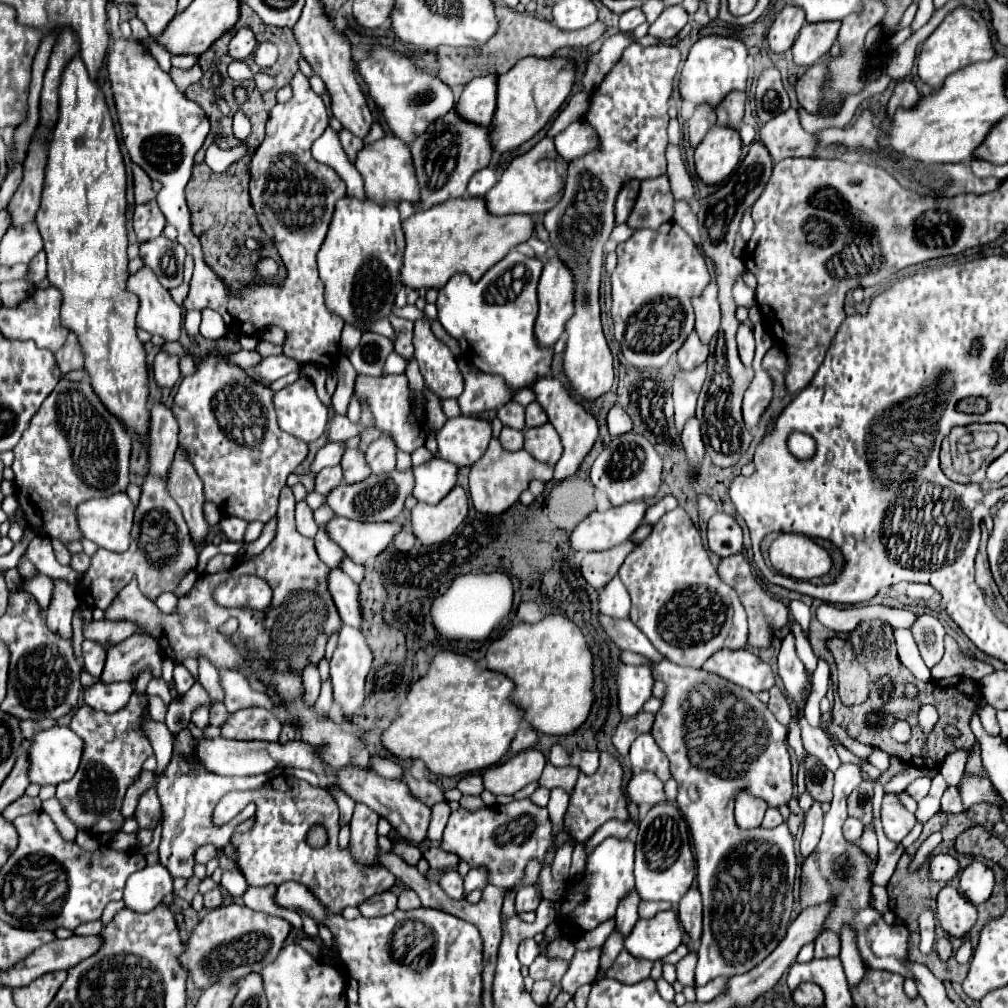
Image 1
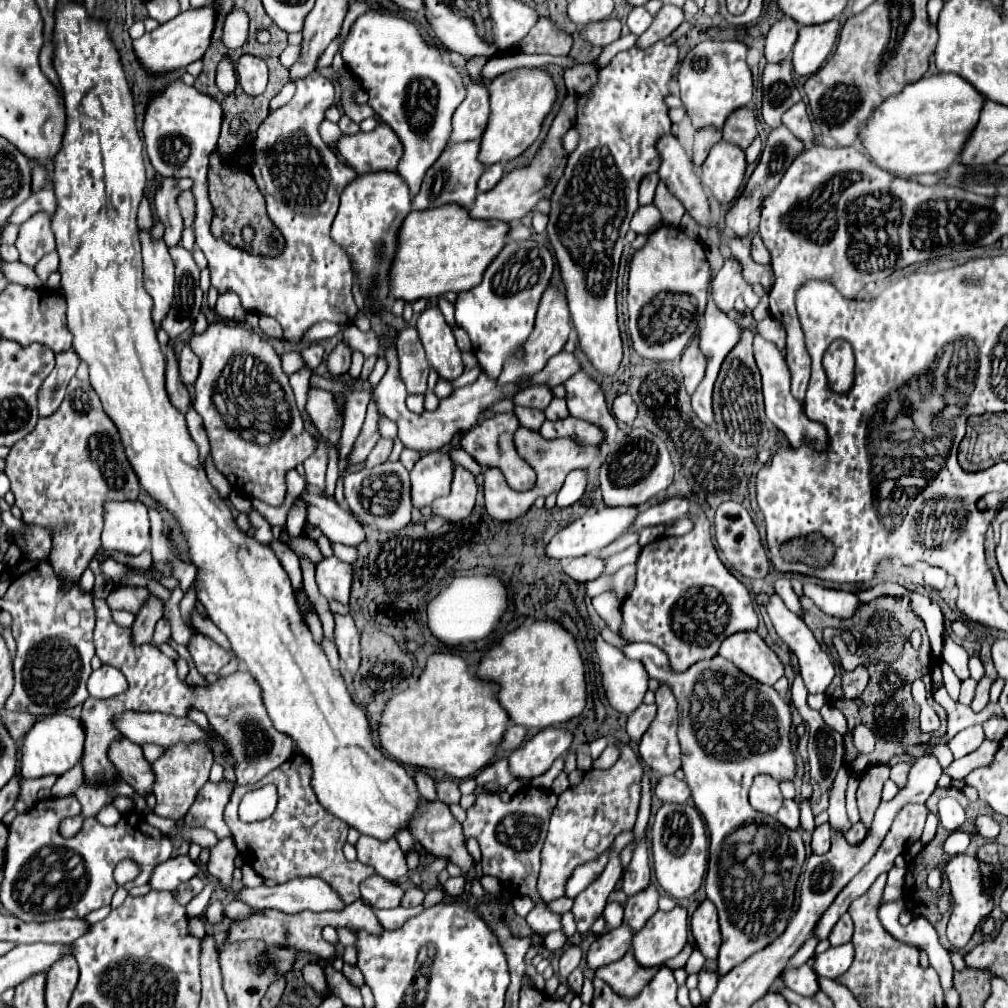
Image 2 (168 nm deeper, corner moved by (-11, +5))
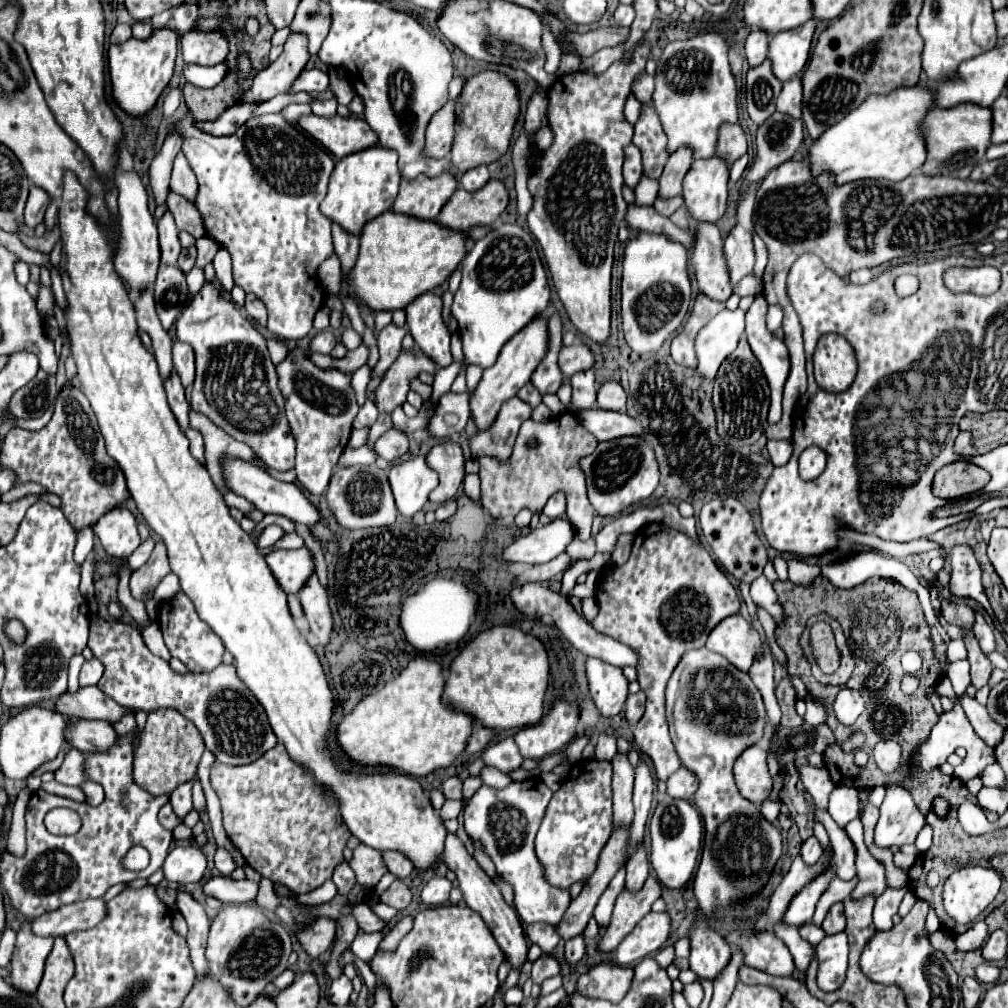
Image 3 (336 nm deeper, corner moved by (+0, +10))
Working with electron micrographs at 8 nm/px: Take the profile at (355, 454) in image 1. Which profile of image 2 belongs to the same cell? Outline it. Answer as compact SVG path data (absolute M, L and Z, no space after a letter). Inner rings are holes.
M380 439L374 447L374 451L370 451L370 455L366 459L366 467L376 467L376 465L388 461L390 451L392 451L392 439Z

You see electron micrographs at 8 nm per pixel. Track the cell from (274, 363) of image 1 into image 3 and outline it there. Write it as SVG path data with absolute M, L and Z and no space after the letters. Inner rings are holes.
M323 330L323 332L319 332L319 334L315 336L315 340L311 342L309 350L311 350L311 352L329 354L329 352L335 348L335 344L337 344L337 338L335 338L333 330Z

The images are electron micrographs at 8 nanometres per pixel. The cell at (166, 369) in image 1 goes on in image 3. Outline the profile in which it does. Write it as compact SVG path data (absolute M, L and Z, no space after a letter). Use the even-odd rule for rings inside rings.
M185 342L173 344L173 366L179 372L183 386L191 386L195 380L195 354L191 346Z

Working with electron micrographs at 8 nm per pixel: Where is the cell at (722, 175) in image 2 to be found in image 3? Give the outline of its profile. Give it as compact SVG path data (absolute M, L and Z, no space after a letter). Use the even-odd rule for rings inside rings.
M717 156L695 160L683 180L687 214L697 222L717 222L727 208L729 166Z

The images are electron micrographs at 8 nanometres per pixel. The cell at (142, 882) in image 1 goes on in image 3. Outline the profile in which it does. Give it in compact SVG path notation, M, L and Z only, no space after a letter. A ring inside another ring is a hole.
M177 846L163 864L165 878L177 884L199 882L207 870L207 856L199 846Z

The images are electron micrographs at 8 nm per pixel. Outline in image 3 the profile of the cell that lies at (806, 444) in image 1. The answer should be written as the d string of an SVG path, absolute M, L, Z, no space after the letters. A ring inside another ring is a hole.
M756 296L751 308L747 310L747 340L751 350L755 352L765 378L771 386L771 406L769 406L769 424L777 424L781 420L781 396L783 382L787 382L787 370L791 368L791 360L787 354L785 342L767 330L766 314L768 304L763 297Z

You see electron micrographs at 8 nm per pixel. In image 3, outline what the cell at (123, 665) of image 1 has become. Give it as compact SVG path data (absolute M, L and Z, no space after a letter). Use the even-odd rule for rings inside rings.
M159 540L149 556L149 560L131 574L131 594L137 600L143 600L143 594L147 590L157 588L157 584L171 572L167 550L163 546L163 540Z

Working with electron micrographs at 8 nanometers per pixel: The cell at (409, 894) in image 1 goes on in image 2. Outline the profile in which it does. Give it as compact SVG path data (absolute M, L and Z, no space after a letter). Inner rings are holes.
M410 887L406 889L404 897L402 897L402 907L414 907L414 905L420 905L424 901L424 891L420 887Z

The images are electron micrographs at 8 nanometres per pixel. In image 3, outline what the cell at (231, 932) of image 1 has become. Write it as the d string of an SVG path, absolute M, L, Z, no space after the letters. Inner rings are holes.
M365 902L353 906L353 916L357 918L359 928L363 928L365 932L381 932L381 930L389 928L389 924L383 922Z

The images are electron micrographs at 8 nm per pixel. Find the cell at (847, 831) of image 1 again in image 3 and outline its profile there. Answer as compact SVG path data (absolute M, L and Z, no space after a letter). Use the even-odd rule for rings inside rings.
M823 812L819 814L819 822L825 826L829 838L831 838L831 846L835 850L835 870L837 870L837 876L841 880L851 880L855 876L855 848L853 848L853 842L847 838L845 830L839 828L835 824L835 820Z

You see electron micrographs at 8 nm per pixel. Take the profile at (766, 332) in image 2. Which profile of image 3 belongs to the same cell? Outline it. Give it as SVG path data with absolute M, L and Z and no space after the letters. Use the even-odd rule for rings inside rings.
M769 304L767 326L771 328L771 332L775 332L781 326L781 320L783 320L783 308L781 306L775 306L775 304Z

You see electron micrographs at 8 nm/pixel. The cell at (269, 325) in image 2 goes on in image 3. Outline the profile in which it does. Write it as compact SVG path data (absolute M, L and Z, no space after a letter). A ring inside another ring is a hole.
M247 294L247 298L245 298L245 310L247 310L247 314L253 320L259 322L259 326L265 326L265 322L267 322L267 310L265 310L265 306L263 306L263 302L259 298L255 298L253 294Z

